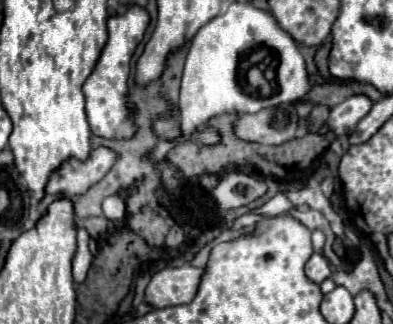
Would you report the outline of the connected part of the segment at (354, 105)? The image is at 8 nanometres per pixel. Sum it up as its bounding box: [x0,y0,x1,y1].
[328,94,372,136]

